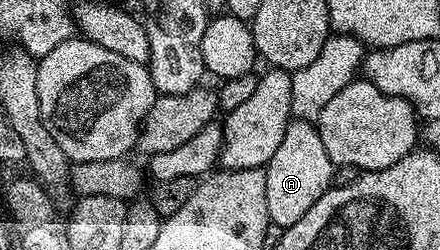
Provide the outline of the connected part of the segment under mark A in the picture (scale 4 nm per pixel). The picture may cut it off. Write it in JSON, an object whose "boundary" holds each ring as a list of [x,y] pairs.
{"boundary":[[[292,120],[284,132],[284,140],[280,140],[280,148],[272,156],[272,160],[266,163],[264,169],[266,172],[266,195],[268,196],[268,216],[271,222],[287,227],[296,224],[320,196],[329,190],[332,185],[332,172],[335,165],[333,160],[324,152],[324,140],[320,140],[320,132],[313,121]]]}

